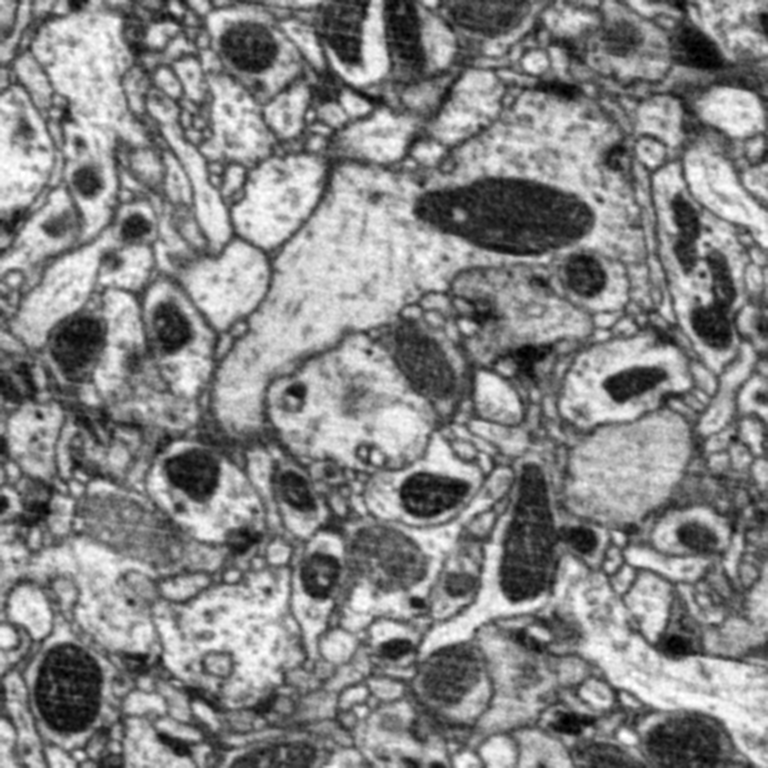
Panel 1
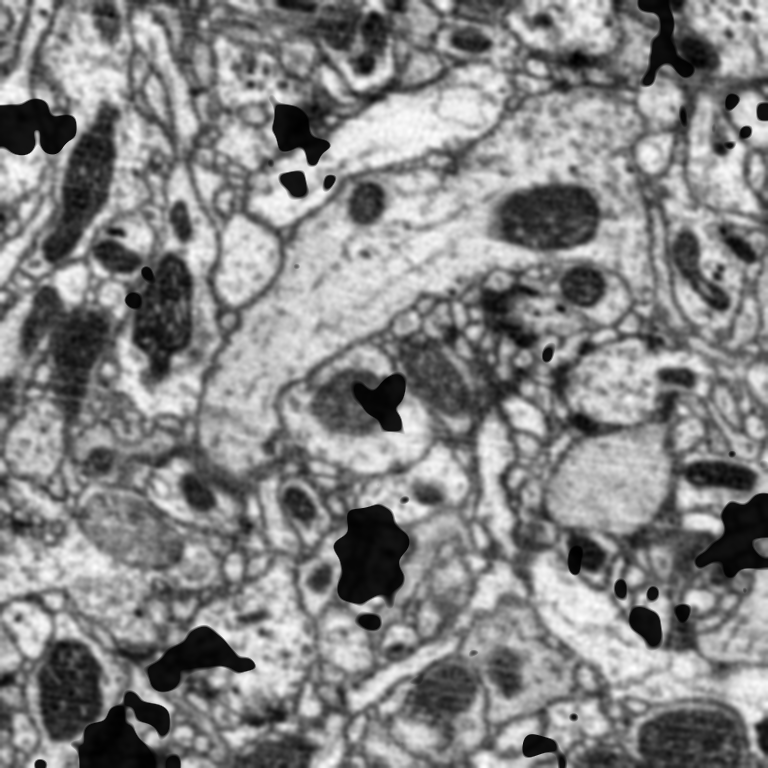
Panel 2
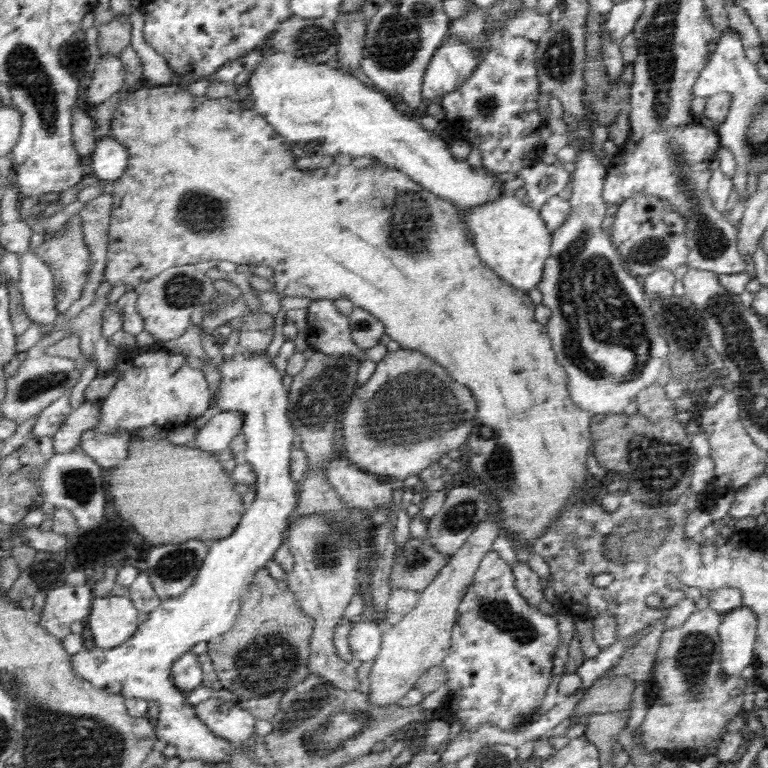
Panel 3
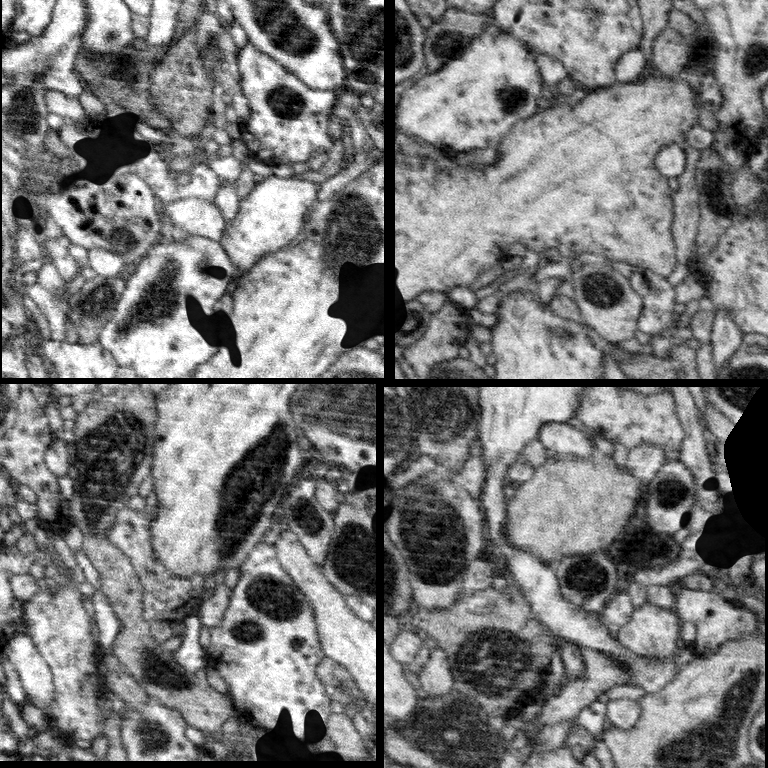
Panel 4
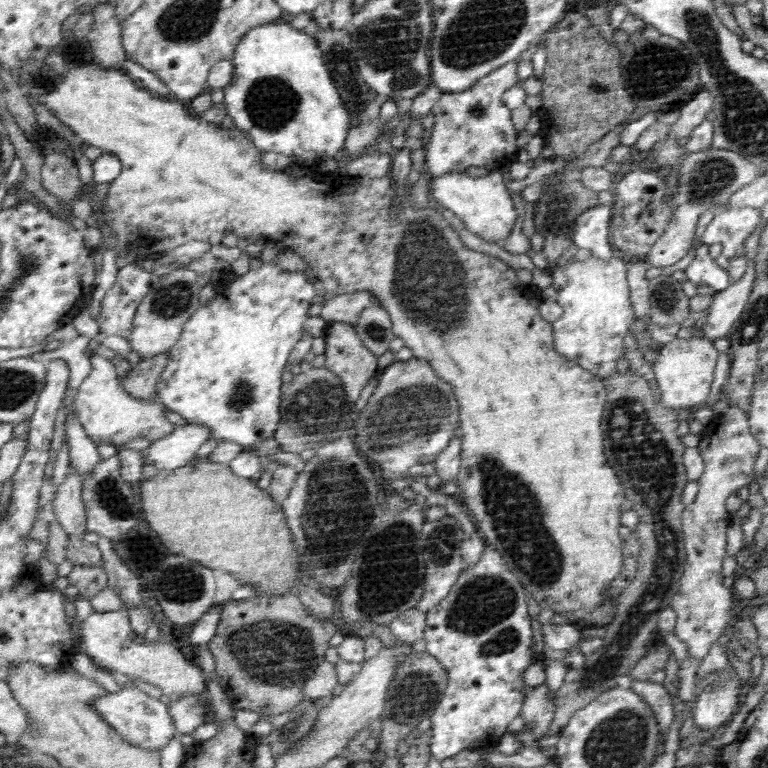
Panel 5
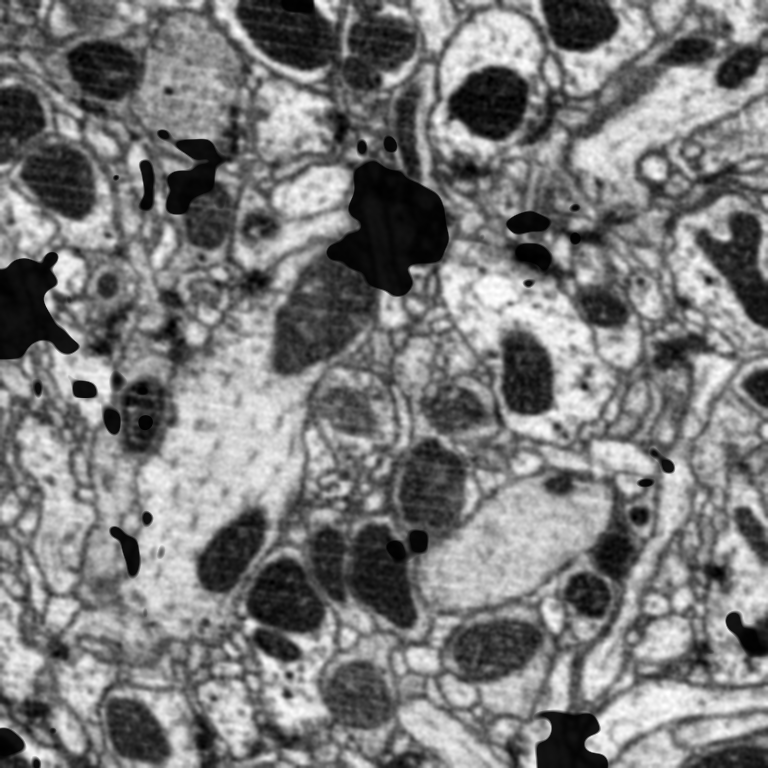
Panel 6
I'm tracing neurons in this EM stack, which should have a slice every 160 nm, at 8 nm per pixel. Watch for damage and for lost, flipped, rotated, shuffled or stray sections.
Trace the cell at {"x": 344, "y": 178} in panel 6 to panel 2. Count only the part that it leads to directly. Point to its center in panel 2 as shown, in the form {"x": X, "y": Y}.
{"x": 251, "y": 254}

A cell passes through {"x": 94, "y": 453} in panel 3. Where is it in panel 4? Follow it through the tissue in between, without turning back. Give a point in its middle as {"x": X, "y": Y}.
{"x": 643, "y": 461}

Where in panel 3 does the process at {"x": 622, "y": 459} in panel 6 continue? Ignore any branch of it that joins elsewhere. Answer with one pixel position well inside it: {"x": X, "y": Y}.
{"x": 216, "y": 435}

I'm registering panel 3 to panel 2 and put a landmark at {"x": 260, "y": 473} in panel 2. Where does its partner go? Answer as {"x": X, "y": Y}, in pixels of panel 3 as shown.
{"x": 507, "y": 473}

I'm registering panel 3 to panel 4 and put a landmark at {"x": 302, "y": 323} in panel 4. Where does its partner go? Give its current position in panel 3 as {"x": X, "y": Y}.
{"x": 466, "y": 329}

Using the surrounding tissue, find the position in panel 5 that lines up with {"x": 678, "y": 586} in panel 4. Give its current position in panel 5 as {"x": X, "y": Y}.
{"x": 85, "y": 584}

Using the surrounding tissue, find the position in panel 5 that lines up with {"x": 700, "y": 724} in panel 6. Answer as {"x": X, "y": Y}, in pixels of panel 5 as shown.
{"x": 67, "y": 724}

